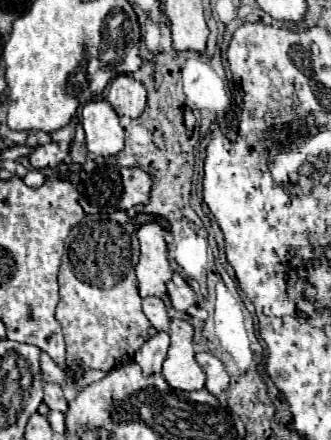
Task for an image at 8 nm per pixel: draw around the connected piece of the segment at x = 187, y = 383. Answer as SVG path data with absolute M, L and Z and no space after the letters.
M184 320L170 322L170 348L162 364L164 380L184 392L194 392L204 388L204 372L194 360L192 348L192 326Z

